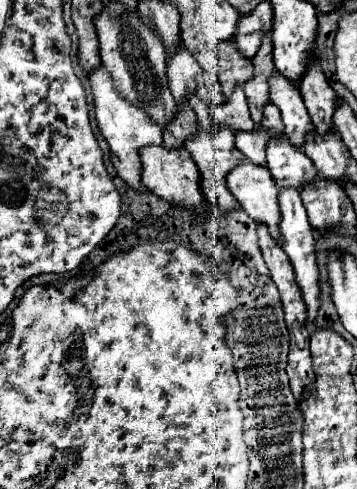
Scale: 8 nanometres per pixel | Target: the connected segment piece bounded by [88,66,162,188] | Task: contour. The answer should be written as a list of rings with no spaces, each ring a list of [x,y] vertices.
[[[106,66],[94,68],[90,74],[90,84],[92,84],[92,96],[94,96],[94,112],[96,112],[96,122],[100,134],[106,138],[110,146],[110,160],[118,172],[120,178],[124,178],[132,188],[142,188],[140,184],[140,160],[136,160],[136,148],[140,146],[150,146],[150,144],[162,144],[162,128],[158,126],[148,112],[126,98],[122,98],[114,86],[114,80]]]

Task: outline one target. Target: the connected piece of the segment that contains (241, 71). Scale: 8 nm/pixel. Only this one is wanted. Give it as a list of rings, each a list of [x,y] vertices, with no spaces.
[[[220,42],[218,58],[220,58],[218,80],[224,96],[230,96],[234,84],[242,84],[244,80],[248,80],[248,72],[252,72],[252,64],[248,64],[248,58],[242,56],[242,52],[236,48],[234,42]]]

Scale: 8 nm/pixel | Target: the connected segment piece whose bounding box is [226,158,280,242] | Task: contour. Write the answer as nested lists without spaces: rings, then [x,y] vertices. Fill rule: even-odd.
[[[244,158],[228,172],[226,186],[234,194],[242,210],[256,222],[266,224],[272,238],[280,242],[280,234],[276,228],[276,222],[280,218],[280,210],[276,208],[278,186],[272,180],[268,168]]]

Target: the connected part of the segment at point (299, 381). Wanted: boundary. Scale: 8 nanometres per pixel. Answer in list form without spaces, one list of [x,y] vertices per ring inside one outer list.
[[[296,344],[290,346],[286,372],[288,372],[288,378],[290,378],[290,388],[296,396],[296,400],[300,400],[300,392],[312,380],[312,360],[310,360],[308,348],[298,348]]]

